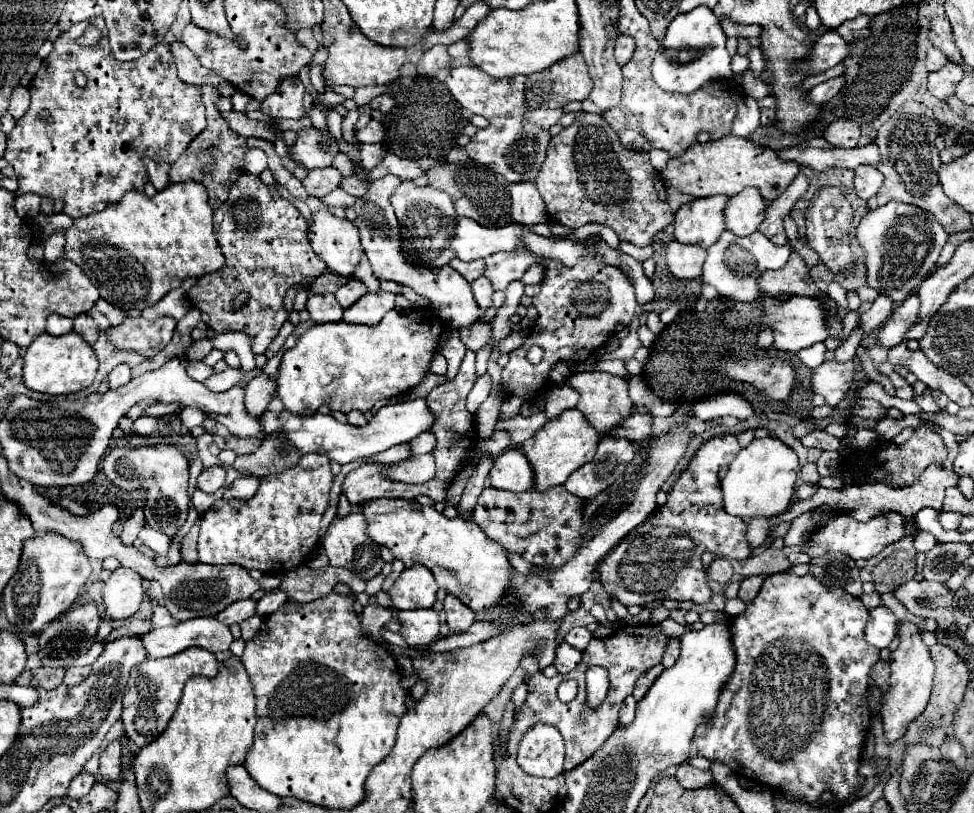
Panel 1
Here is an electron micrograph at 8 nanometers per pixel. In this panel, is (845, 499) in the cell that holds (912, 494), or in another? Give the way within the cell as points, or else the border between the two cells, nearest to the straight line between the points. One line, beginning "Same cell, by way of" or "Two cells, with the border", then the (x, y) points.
Same cell, by way of (879, 501)

